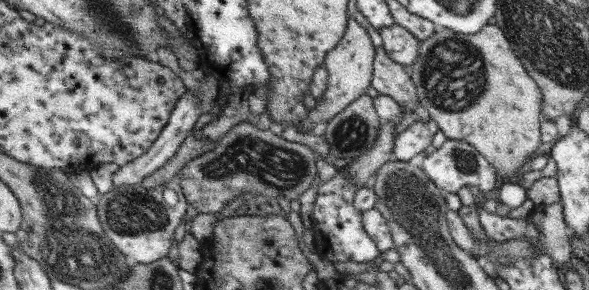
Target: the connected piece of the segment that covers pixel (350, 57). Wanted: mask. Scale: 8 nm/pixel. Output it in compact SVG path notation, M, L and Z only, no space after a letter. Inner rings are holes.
M350 18L348 30L340 43L329 52L325 58L324 66L329 73L329 89L324 100L317 103L314 110L310 110L310 116L302 121L296 128L300 128L303 133L312 132L312 128L321 123L329 123L339 112L344 112L345 108L355 100L365 95L367 88L371 88L374 76L374 63L377 56L377 47L373 44L369 30L361 26L355 18Z

